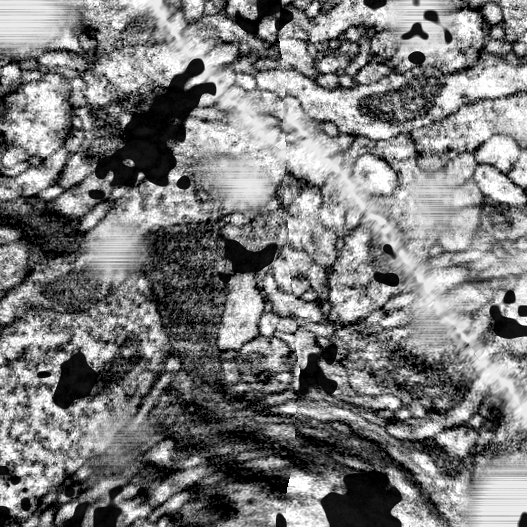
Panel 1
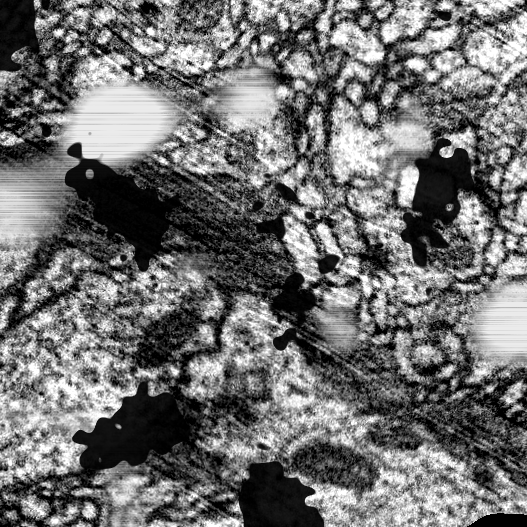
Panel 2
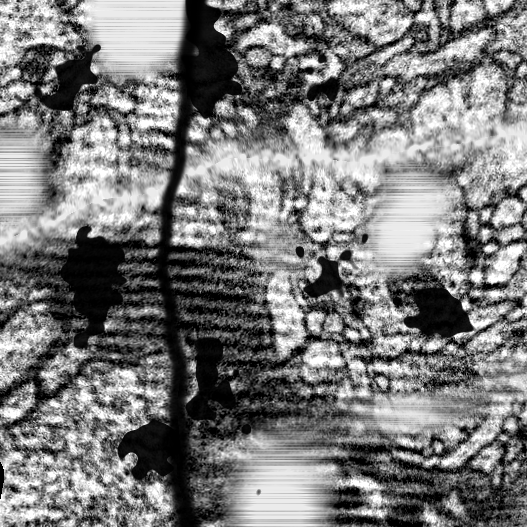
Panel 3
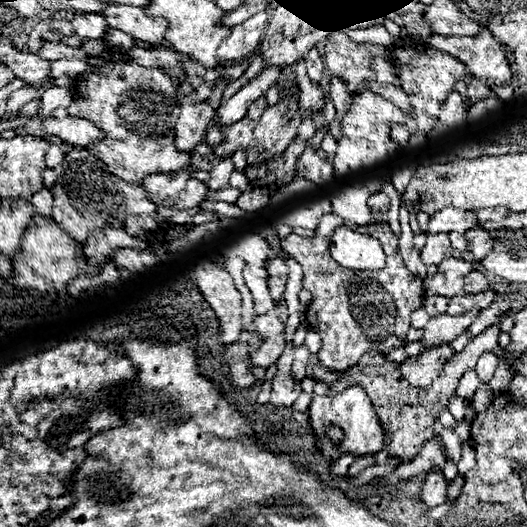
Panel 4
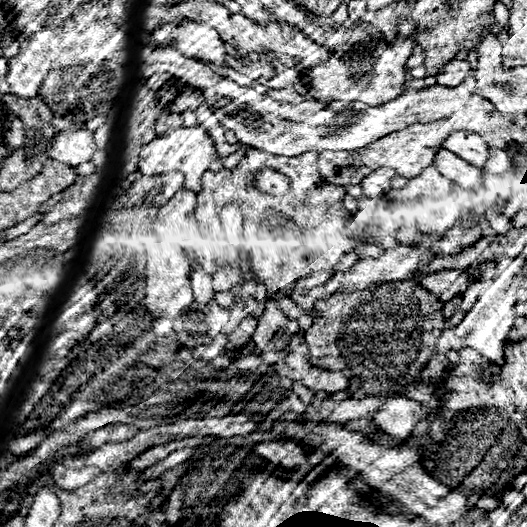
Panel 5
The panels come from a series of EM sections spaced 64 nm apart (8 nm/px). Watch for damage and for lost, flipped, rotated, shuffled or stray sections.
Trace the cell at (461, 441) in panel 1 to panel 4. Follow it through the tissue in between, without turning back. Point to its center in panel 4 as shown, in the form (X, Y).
(436, 484)

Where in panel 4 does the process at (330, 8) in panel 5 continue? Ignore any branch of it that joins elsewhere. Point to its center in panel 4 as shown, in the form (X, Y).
(357, 65)

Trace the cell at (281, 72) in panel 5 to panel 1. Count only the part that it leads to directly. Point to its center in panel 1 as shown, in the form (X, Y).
(365, 57)

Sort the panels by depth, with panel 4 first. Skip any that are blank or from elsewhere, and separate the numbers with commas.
4, 2, 3, 1, 5

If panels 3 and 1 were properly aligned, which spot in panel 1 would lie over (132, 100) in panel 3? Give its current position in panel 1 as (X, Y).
(95, 64)

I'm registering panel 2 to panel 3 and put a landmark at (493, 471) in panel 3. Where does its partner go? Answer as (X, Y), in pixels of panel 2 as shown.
(505, 413)

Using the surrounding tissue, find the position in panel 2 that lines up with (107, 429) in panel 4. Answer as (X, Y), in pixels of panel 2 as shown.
(197, 348)

